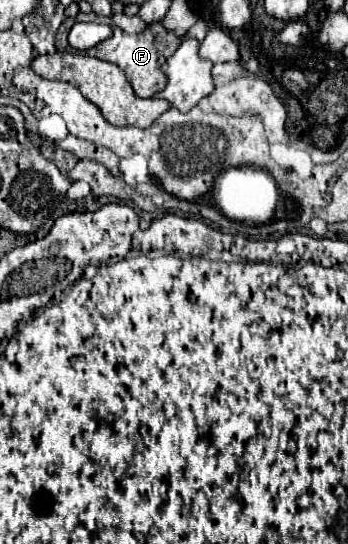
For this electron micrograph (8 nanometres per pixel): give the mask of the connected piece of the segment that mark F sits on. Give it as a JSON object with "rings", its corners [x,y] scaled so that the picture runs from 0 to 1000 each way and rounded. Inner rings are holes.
{"rings":[[[466,39],[431,42],[414,57],[391,61],[391,64],[362,64],[351,53],[328,50],[322,72],[276,83],[270,105],[310,112],[310,116],[333,116],[362,134],[362,142],[397,178],[443,178],[448,171],[460,171],[471,164],[471,153],[483,153],[483,145],[471,145],[466,116],[477,116],[477,108],[511,90],[511,83],[523,75],[529,75],[529,68],[511,68],[500,57],[483,57]]]}

